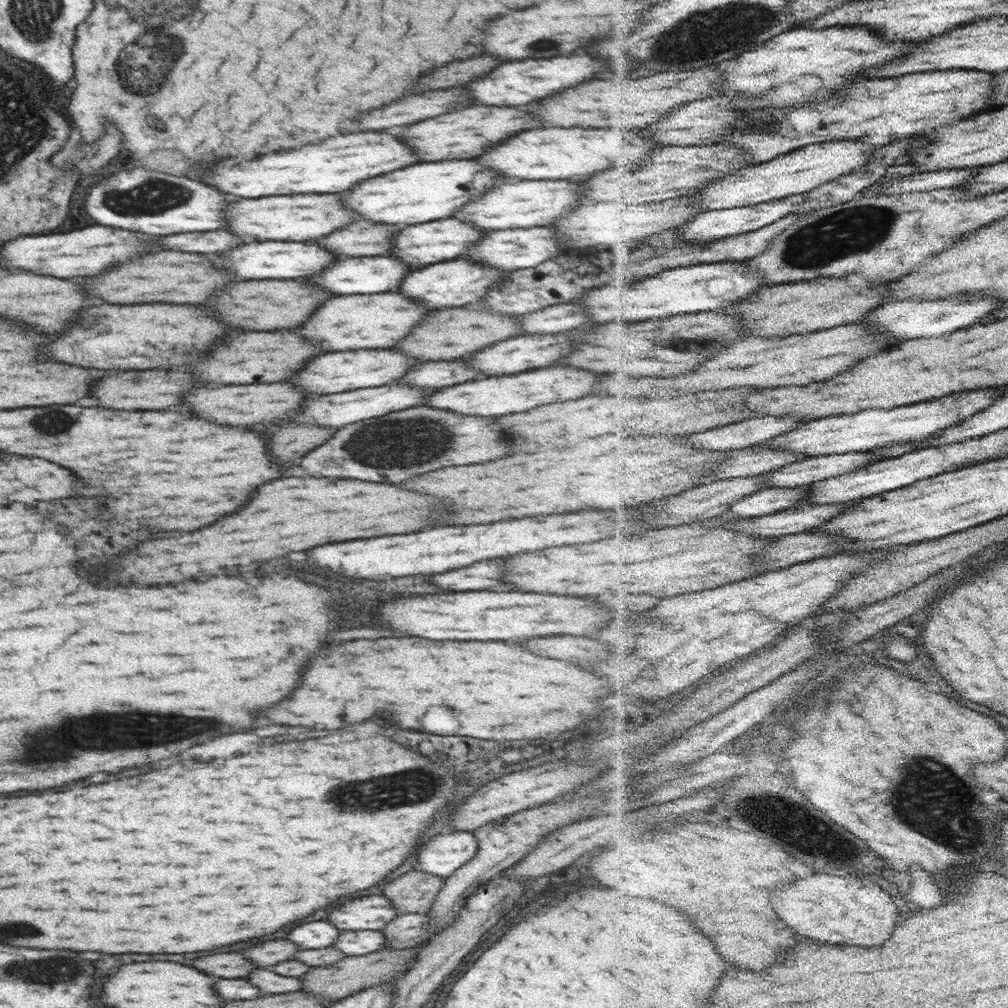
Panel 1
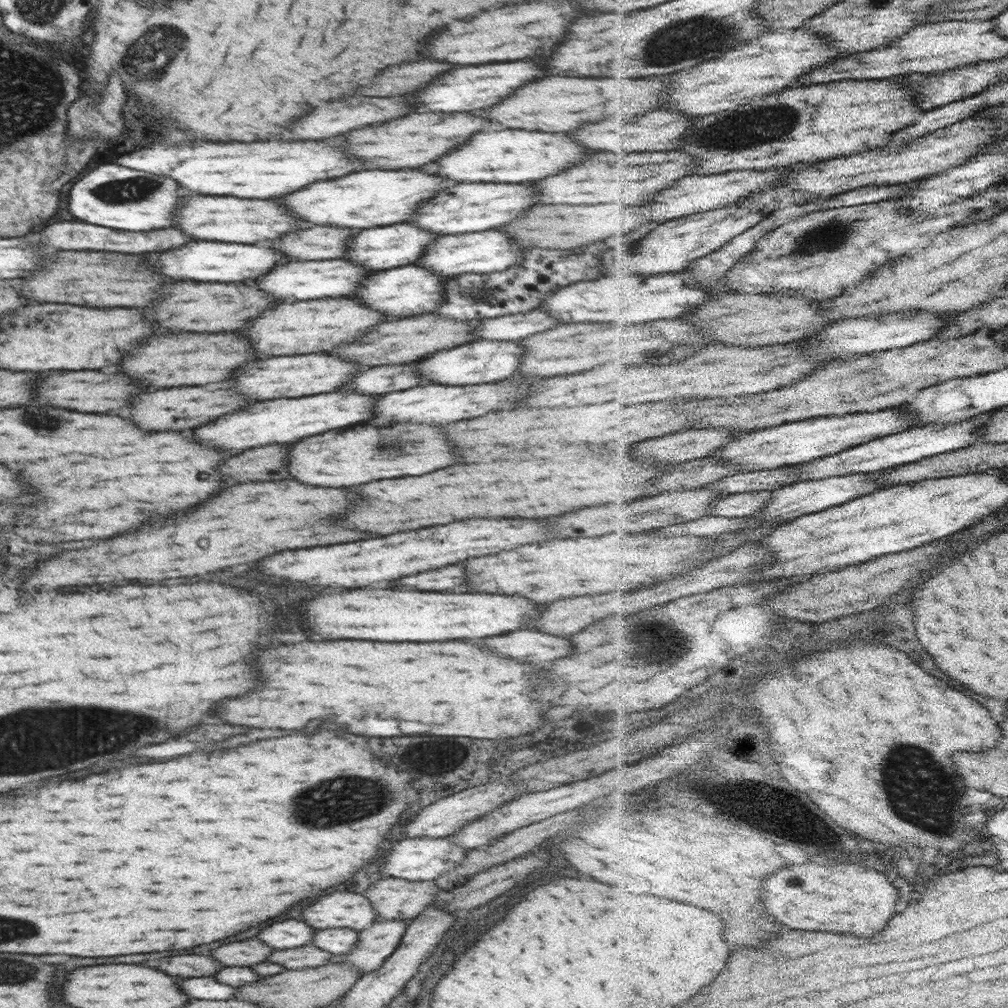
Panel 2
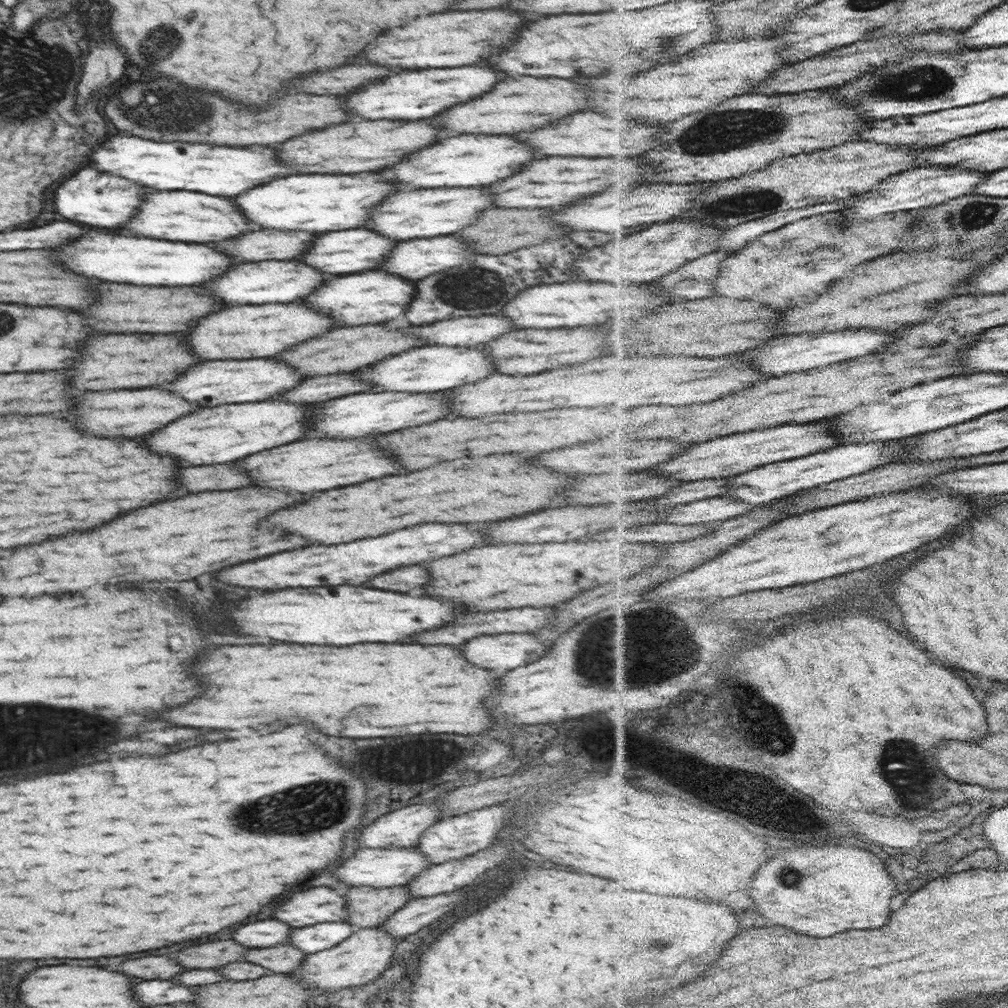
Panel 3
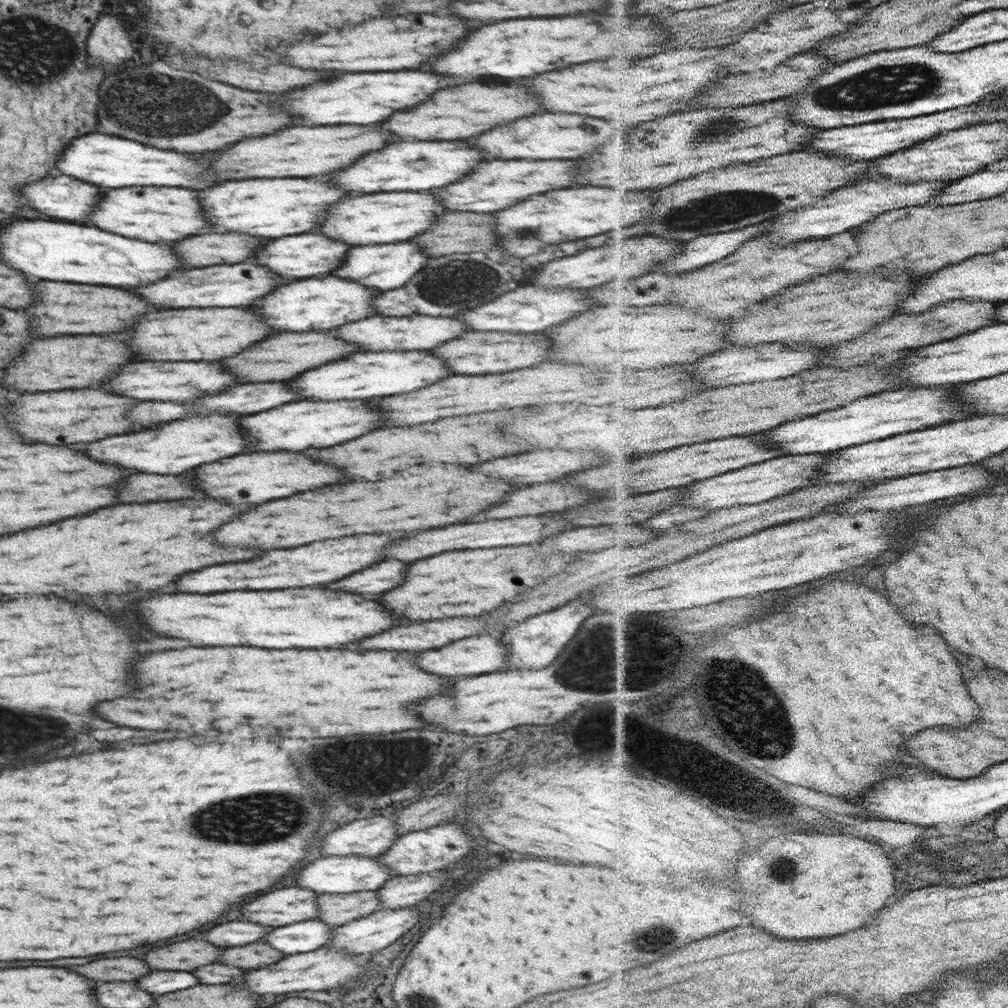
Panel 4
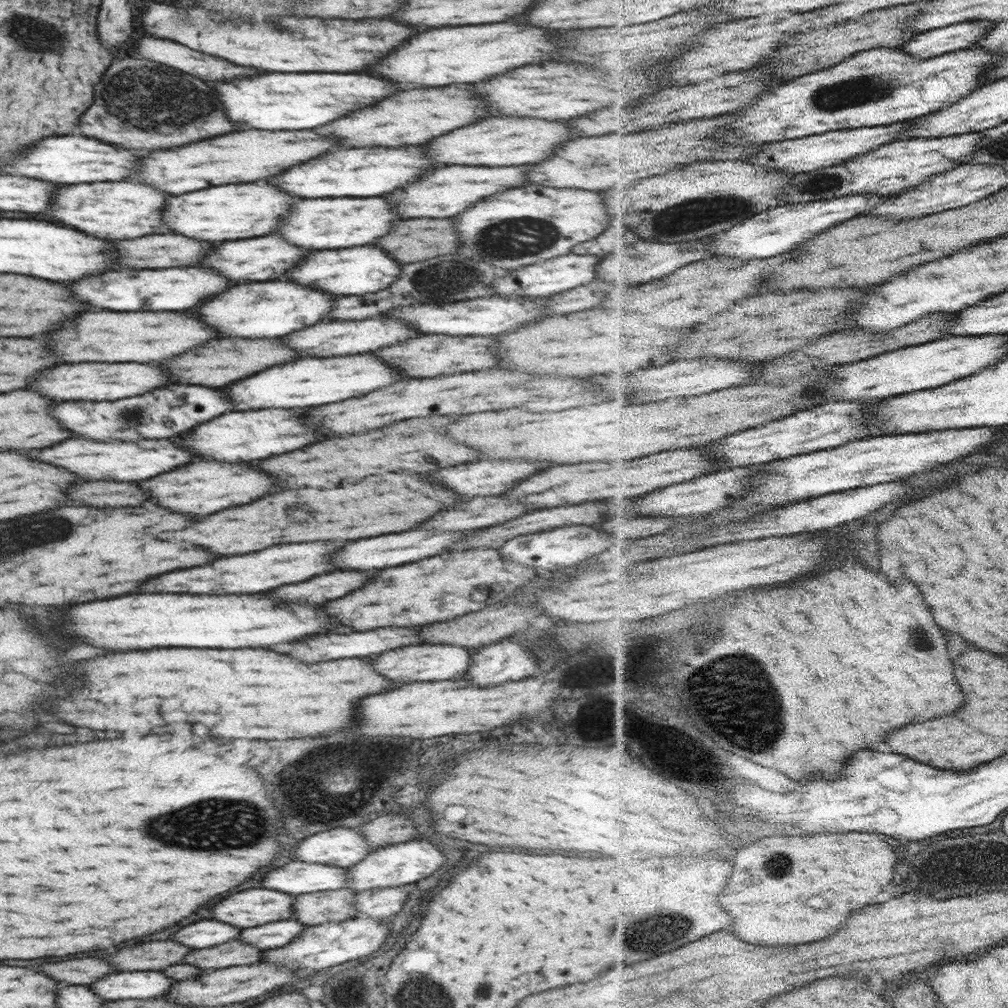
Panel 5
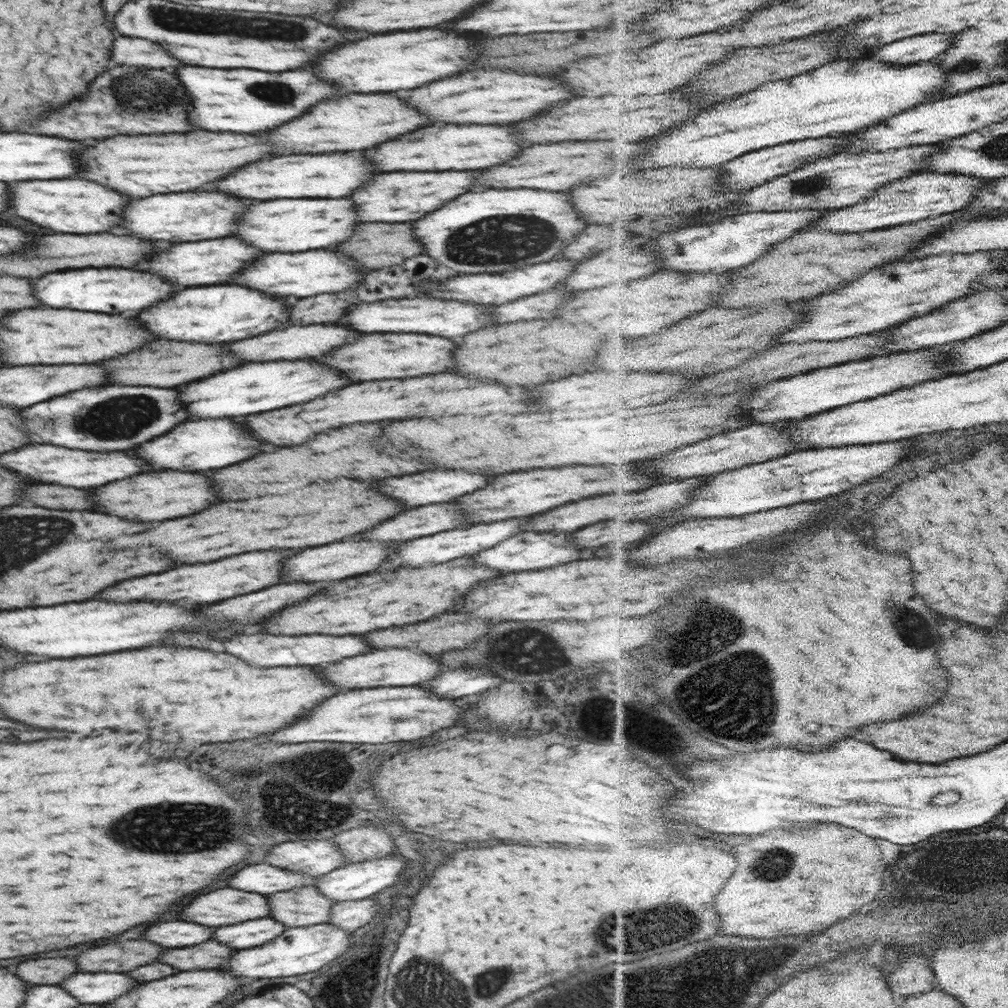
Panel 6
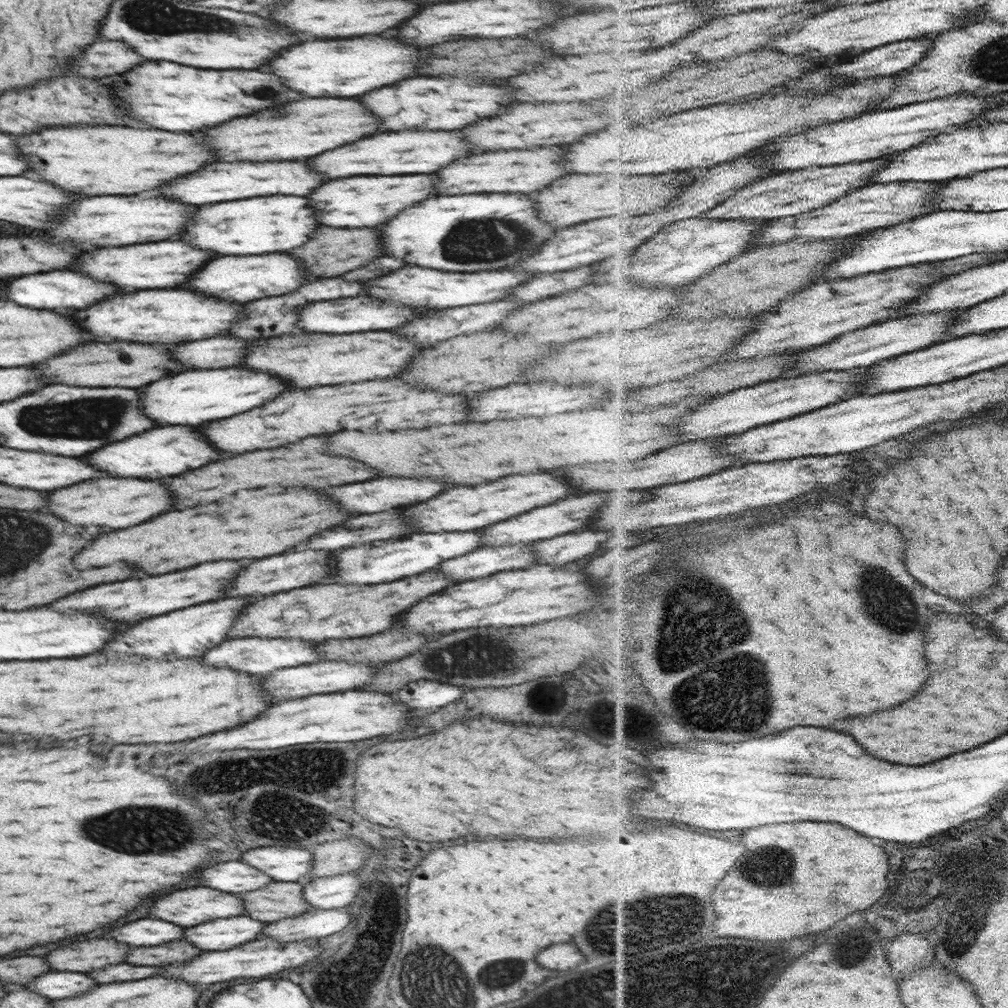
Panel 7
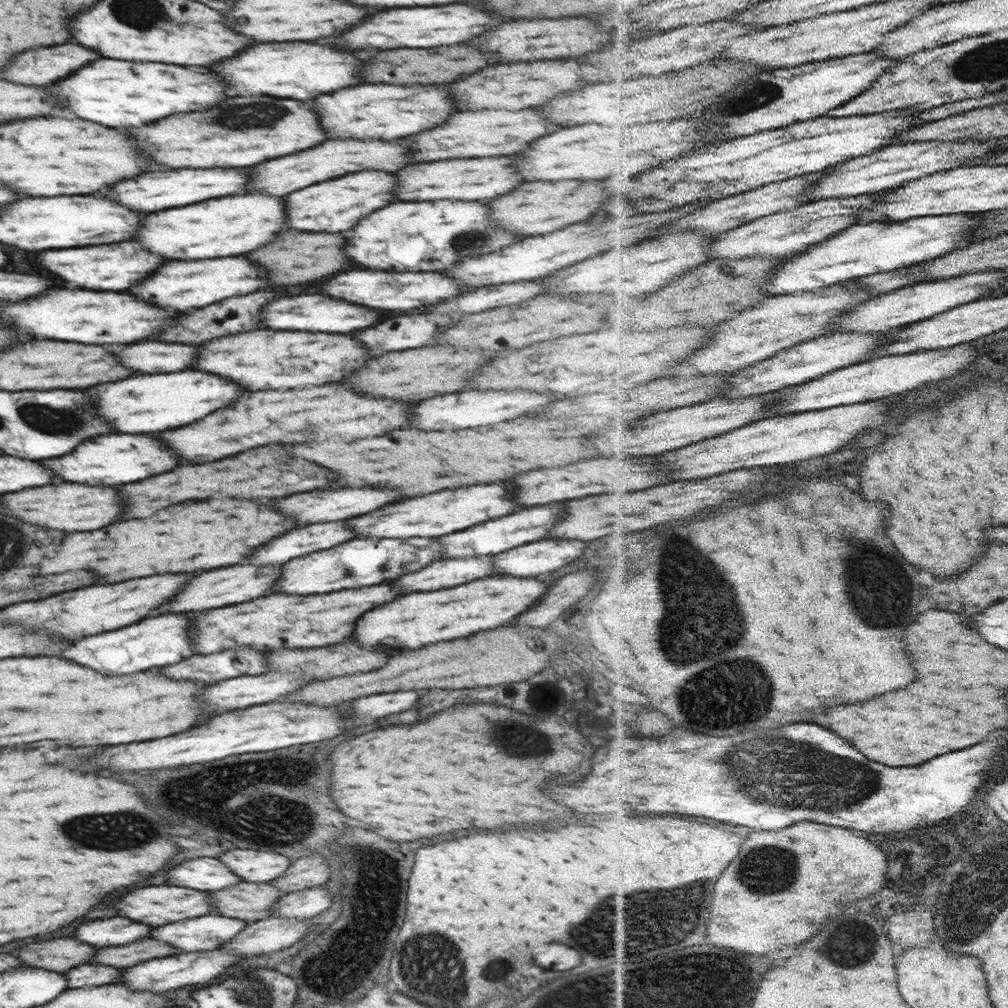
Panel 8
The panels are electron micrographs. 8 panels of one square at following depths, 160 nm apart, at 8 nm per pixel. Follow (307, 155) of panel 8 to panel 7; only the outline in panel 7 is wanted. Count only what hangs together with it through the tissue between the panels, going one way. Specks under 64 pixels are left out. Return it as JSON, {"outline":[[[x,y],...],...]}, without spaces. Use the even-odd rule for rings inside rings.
{"outline":[[[382,132],[370,138],[352,142],[352,146],[340,146],[326,154],[306,158],[310,168],[324,174],[324,178],[348,178],[348,176],[366,176],[366,174],[430,174],[458,158],[474,154],[470,144],[464,142],[460,132]]]}

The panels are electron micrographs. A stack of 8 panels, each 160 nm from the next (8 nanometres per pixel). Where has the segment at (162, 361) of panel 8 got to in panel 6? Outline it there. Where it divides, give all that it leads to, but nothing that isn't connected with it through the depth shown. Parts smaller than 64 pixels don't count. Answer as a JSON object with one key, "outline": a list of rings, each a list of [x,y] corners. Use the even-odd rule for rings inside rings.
{"outline":[[[290,326],[286,330],[274,330],[270,334],[258,336],[258,338],[248,338],[242,342],[230,342],[222,344],[230,352],[234,352],[236,358],[246,360],[246,362],[268,362],[268,360],[302,360],[302,358],[312,358],[326,354],[334,350],[336,346],[342,346],[344,342],[356,338],[358,332],[348,330],[344,326]]]}

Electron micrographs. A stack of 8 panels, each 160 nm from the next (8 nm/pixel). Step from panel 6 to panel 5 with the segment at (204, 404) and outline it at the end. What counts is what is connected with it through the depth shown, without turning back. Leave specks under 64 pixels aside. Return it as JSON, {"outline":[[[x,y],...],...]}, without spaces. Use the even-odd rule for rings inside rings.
{"outline":[[[354,354],[338,358],[298,358],[294,362],[262,370],[262,374],[254,374],[252,378],[244,378],[242,382],[234,382],[222,390],[228,394],[230,400],[234,400],[236,410],[306,408],[312,404],[320,406],[328,402],[340,402],[352,396],[362,396],[366,392],[384,388],[402,379],[406,378],[402,378],[394,368],[382,364],[373,354]]]}

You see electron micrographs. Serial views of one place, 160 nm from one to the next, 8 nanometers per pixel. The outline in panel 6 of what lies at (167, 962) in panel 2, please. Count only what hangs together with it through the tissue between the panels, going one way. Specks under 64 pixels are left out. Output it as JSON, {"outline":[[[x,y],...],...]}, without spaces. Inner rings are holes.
{"outline":[[[40,958],[28,960],[16,966],[16,972],[24,982],[32,984],[60,984],[66,976],[76,974],[78,968],[66,958]]]}

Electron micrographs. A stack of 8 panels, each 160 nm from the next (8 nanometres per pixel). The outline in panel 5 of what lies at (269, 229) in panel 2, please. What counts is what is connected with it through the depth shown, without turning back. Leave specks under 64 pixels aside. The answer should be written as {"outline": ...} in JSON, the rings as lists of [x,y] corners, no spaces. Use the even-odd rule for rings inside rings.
{"outline":[[[96,182],[96,184],[74,184],[74,186],[62,186],[62,188],[58,188],[58,192],[54,194],[54,204],[52,204],[52,208],[48,209],[46,216],[54,218],[56,222],[62,222],[64,226],[76,228],[76,230],[82,230],[82,232],[86,232],[86,234],[98,234],[98,238],[106,238],[106,236],[108,236],[110,240],[138,238],[138,236],[154,234],[156,230],[158,230],[160,234],[162,234],[162,232],[168,232],[168,230],[162,230],[162,216],[160,216],[160,212],[162,212],[162,208],[164,208],[166,198],[168,198],[168,196],[166,196],[164,192],[160,192],[160,190],[154,190],[154,188],[150,188],[150,186],[142,186],[142,184],[130,184],[130,182]]]}

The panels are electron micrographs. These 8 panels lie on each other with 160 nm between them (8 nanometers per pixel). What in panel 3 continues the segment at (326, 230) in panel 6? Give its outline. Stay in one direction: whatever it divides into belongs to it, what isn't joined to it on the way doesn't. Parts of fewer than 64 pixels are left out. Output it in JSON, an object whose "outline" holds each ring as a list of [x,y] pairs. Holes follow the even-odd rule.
{"outline":[[[438,188],[438,190],[414,190],[398,192],[386,198],[374,208],[372,218],[365,222],[366,228],[395,241],[412,241],[452,235],[472,224],[478,212],[486,210],[492,198],[478,188]]]}

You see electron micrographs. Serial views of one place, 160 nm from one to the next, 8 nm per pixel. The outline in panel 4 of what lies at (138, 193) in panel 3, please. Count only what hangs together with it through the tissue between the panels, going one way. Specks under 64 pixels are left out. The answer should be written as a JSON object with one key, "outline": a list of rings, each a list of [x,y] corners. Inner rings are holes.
{"outline":[[[70,176],[42,178],[20,190],[22,202],[30,208],[60,220],[82,222],[100,200],[100,188]]]}

